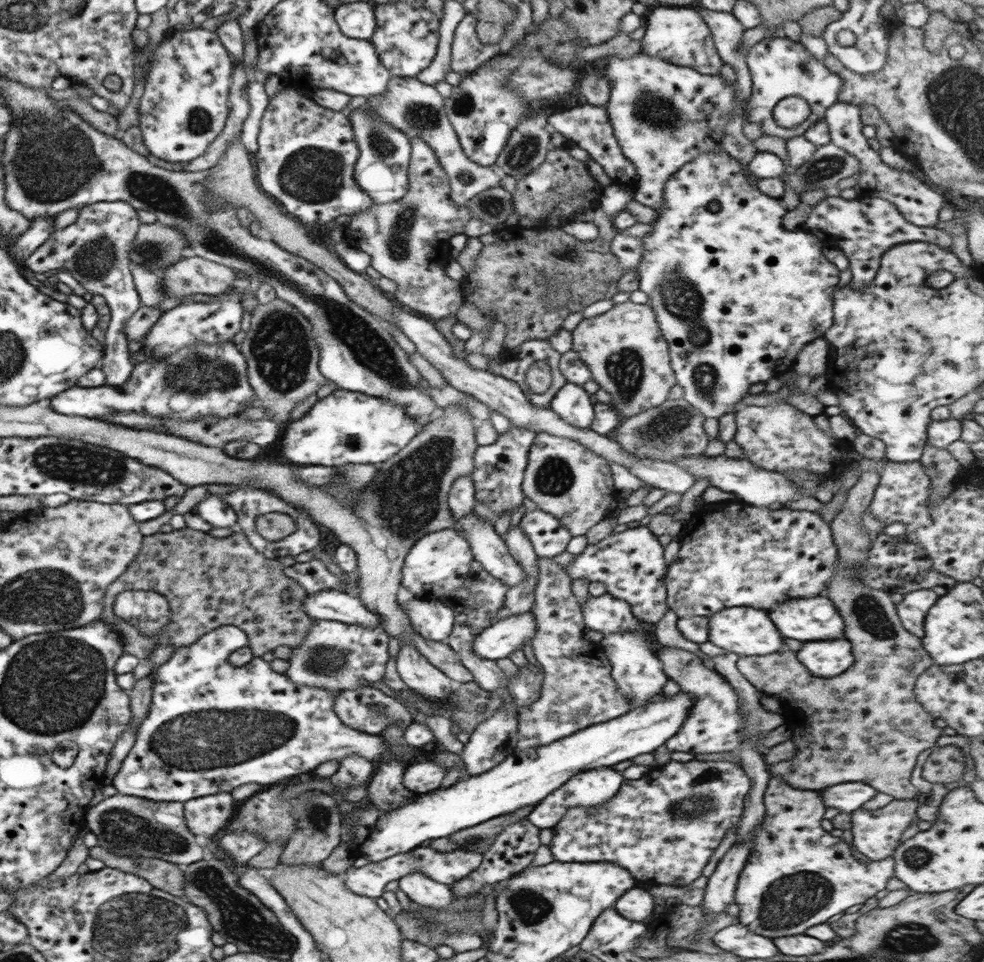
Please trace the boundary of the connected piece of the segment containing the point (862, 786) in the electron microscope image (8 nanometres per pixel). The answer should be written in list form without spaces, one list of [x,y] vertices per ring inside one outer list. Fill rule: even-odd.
[[[842,783],[818,790],[826,808],[839,808],[842,813],[851,813],[868,800],[872,800],[877,790],[866,783]]]

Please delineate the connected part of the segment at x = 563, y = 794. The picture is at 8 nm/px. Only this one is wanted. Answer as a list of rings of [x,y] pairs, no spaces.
[[[600,767],[579,772],[570,778],[567,783],[564,783],[556,792],[550,793],[542,802],[534,806],[527,819],[540,829],[551,829],[569,808],[575,806],[593,807],[608,802],[608,799],[611,799],[613,794],[616,794],[619,786],[622,786],[624,779],[623,773],[616,771],[612,767]]]

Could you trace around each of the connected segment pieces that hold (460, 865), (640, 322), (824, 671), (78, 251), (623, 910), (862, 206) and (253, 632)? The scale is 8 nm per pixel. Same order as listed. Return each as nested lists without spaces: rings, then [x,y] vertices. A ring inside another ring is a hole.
[[[417,847],[380,862],[370,862],[366,866],[360,866],[360,868],[352,866],[342,875],[342,880],[350,892],[376,899],[384,894],[384,888],[389,882],[398,881],[410,873],[424,873],[426,877],[430,877],[440,884],[452,886],[479,868],[482,858],[483,854],[478,854],[478,851],[468,852],[465,849],[455,849],[453,852],[436,852],[432,848]]]
[[[628,300],[622,304],[615,304],[600,316],[594,312],[594,315],[584,317],[571,333],[573,334],[572,348],[588,366],[592,379],[600,385],[602,390],[610,394],[611,406],[622,416],[626,418],[636,416],[668,400],[670,389],[676,386],[671,368],[669,344],[663,337],[653,308],[646,302]]]
[[[822,640],[822,642],[808,642],[798,652],[798,660],[814,674],[814,676],[841,675],[854,664],[854,657],[850,652],[850,642],[842,640]]]
[[[117,200],[86,205],[79,208],[78,218],[73,224],[56,229],[23,264],[32,272],[45,275],[60,270],[69,271],[79,282],[80,291],[104,297],[110,309],[110,320],[105,330],[105,355],[99,368],[104,372],[107,387],[122,388],[132,376],[131,353],[123,330],[126,321],[141,305],[129,257],[140,225],[136,209],[127,202]]]
[[[635,886],[617,898],[618,902],[614,910],[628,920],[640,923],[648,920],[647,925],[650,925],[655,921],[655,905],[652,898],[653,896],[646,889]]]
[[[841,196],[826,197],[808,209],[807,223],[800,230],[817,236],[824,246],[841,249],[849,259],[849,269],[852,273],[850,285],[859,291],[873,281],[879,269],[882,255],[891,247],[906,242],[931,242],[940,248],[953,247],[953,236],[946,226],[937,229],[918,227],[908,222],[889,200],[882,197],[856,198],[846,200]]]
[[[189,527],[174,529],[170,533],[159,532],[144,536],[140,552],[129,564],[126,572],[106,589],[101,619],[121,634],[124,643],[123,652],[140,659],[147,657],[163,641],[177,648],[187,646],[194,644],[207,632],[224,625],[236,626],[247,634],[248,648],[253,656],[261,657],[279,646],[296,648],[306,640],[306,633],[313,625],[313,619],[307,615],[303,607],[307,597],[306,590],[297,580],[285,575],[283,572],[285,568],[278,559],[266,558],[258,552],[239,529],[223,538]],[[284,590],[289,590],[292,594],[289,601],[280,599],[280,594]],[[124,591],[156,591],[167,598],[173,616],[167,628],[161,632],[161,636],[143,636],[131,622],[126,622],[114,614],[115,598]]]

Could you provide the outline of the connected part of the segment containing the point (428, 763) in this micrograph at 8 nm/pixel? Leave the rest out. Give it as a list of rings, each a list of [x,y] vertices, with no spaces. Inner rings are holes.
[[[423,760],[422,762],[409,763],[402,777],[402,784],[408,790],[414,792],[430,792],[440,787],[440,782],[448,770],[436,764],[434,760]]]

